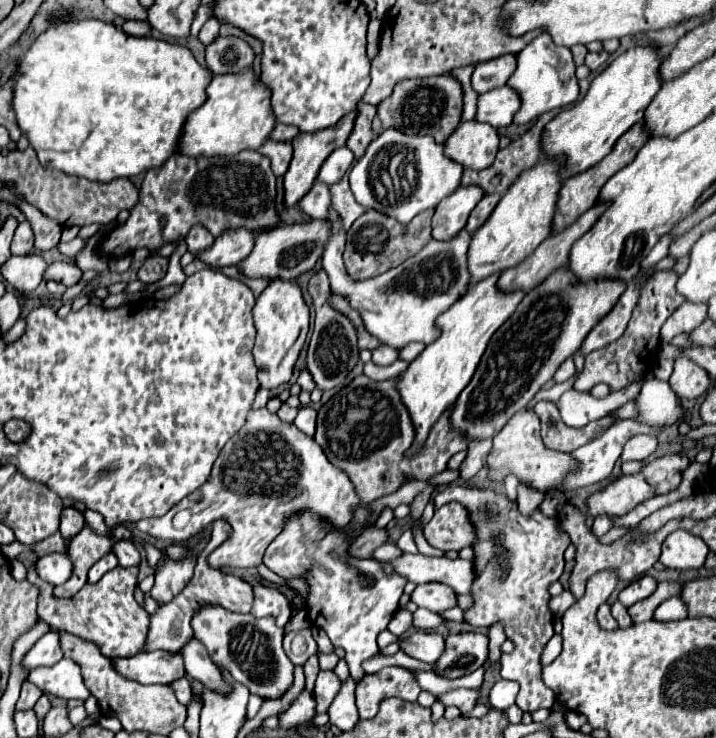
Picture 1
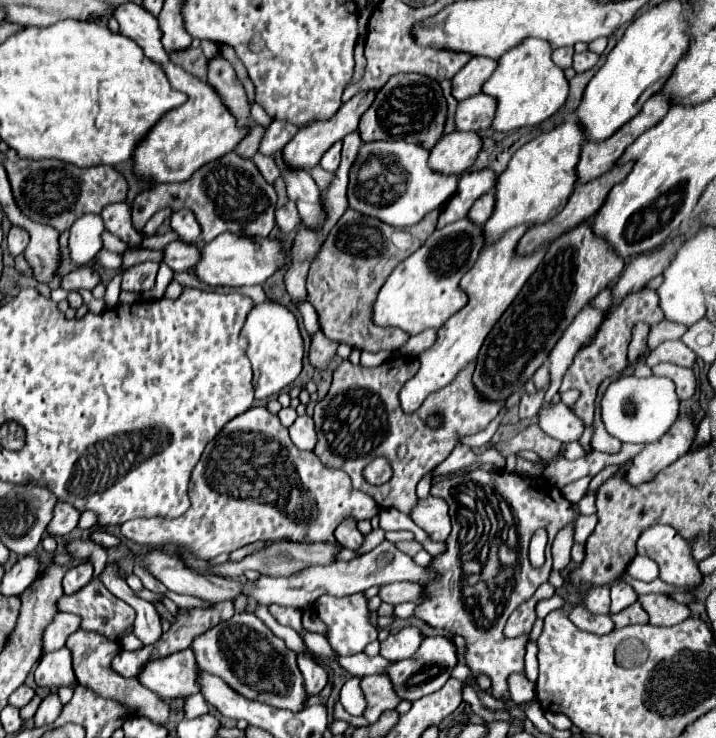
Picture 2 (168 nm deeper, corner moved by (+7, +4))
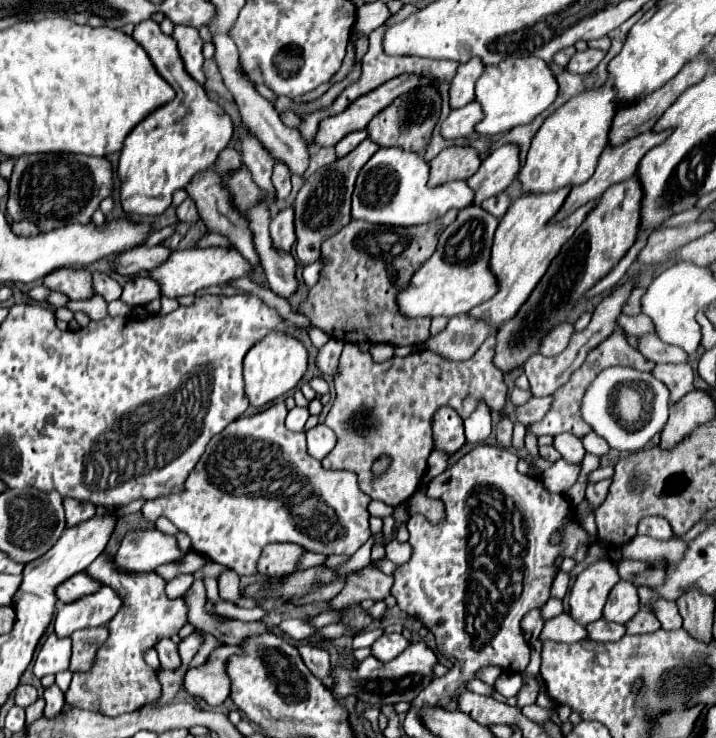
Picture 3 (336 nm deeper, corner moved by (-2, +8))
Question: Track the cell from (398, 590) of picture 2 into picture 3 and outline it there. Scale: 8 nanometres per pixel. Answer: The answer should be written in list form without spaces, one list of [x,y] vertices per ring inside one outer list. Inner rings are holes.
[[[362,568],[346,576],[344,590],[332,600],[332,608],[344,608],[350,604],[360,604],[362,600],[382,600],[390,594],[392,576],[382,574],[378,568]]]

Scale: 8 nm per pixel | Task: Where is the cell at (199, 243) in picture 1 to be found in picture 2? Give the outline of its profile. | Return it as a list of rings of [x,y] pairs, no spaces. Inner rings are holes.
[[[191,210],[173,212],[173,216],[171,216],[171,228],[185,242],[195,242],[201,236],[201,226],[199,226],[195,214],[191,214]]]

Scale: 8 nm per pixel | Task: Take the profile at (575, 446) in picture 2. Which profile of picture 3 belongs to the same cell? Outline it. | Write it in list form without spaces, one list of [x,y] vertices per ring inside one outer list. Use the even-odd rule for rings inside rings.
[[[558,460],[542,472],[540,480],[548,492],[564,494],[574,484],[578,474],[580,474],[580,466],[568,466],[568,462]]]

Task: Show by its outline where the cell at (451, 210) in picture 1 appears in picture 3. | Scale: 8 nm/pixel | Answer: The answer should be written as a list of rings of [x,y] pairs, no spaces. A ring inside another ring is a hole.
[[[504,144],[496,148],[480,164],[478,172],[466,180],[476,192],[474,204],[480,206],[482,200],[504,192],[516,178],[518,170],[520,170],[520,148],[516,144]]]

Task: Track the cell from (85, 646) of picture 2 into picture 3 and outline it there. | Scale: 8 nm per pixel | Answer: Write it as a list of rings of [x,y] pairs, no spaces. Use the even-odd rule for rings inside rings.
[[[104,626],[100,628],[84,628],[78,630],[70,636],[72,640],[72,660],[70,660],[70,670],[88,670],[92,668],[94,654],[100,648],[100,642],[108,638],[108,630]]]

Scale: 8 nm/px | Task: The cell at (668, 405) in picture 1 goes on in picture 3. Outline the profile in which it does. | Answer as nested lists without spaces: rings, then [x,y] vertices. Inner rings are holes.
[[[612,366],[608,370],[602,370],[594,382],[588,386],[582,406],[580,406],[580,416],[582,420],[592,428],[594,434],[604,438],[610,446],[610,450],[618,452],[638,452],[642,450],[648,440],[662,432],[666,420],[668,420],[668,390],[660,380],[656,380],[650,372],[640,372],[636,368],[626,368],[626,366]],[[618,390],[638,390],[642,394],[642,412],[636,424],[630,428],[622,426],[616,416],[616,394]]]

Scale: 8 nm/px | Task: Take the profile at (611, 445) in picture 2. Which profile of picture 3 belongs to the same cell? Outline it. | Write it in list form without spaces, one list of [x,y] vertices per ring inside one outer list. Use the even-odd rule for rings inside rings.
[[[592,432],[582,438],[582,444],[584,444],[584,450],[594,456],[604,456],[608,452],[608,446],[604,446],[604,442],[600,442],[600,438],[596,438]]]

